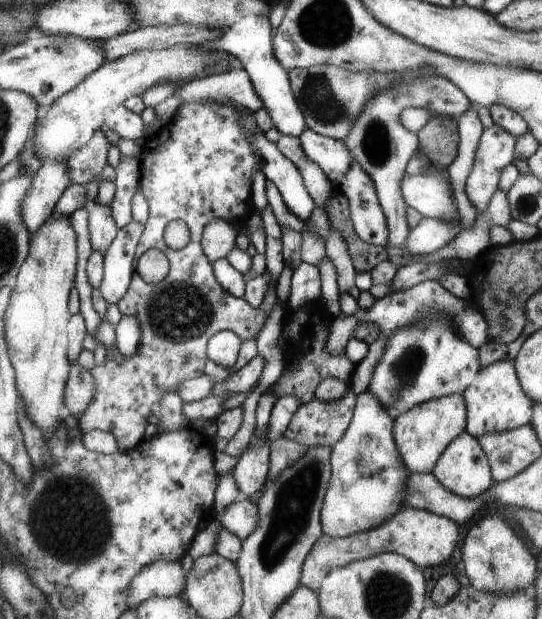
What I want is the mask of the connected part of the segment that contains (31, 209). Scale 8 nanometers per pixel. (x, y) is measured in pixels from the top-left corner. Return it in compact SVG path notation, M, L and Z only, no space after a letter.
M42 164L36 176L32 178L32 186L20 200L20 216L22 224L30 234L34 234L54 212L54 206L60 194L70 186L66 164Z

